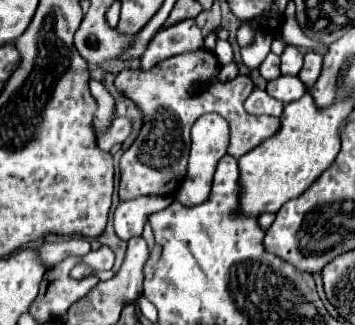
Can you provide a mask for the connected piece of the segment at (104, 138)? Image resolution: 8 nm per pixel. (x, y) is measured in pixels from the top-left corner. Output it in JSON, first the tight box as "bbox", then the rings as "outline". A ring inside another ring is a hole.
{"bbox":[98,117,132,151],"outline":[[[114,117],[110,127],[98,135],[98,147],[104,151],[110,151],[112,145],[122,143],[130,135],[132,123],[128,117]]]}

